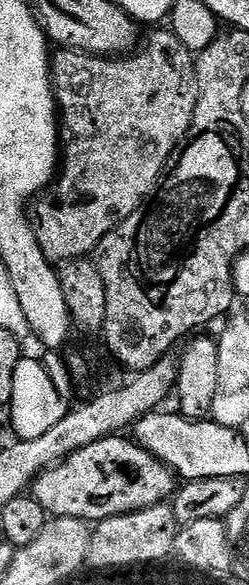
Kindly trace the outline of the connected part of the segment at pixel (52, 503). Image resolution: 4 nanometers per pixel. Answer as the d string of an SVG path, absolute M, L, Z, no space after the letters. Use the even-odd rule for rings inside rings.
M114 434L91 442L38 473L31 484L31 497L40 511L49 518L100 522L164 505L175 492L173 473L158 464L144 448L121 439L125 438Z

